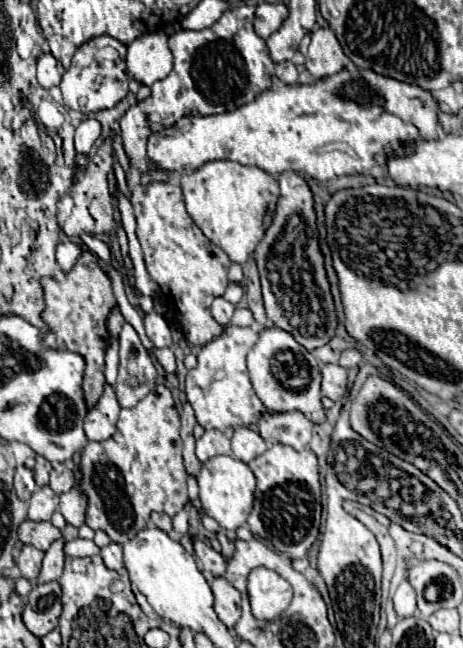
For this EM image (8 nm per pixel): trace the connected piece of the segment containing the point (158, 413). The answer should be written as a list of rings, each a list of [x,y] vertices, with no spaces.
[[[156,385],[136,407],[122,409],[120,419],[116,425],[116,433],[106,441],[90,441],[80,451],[80,473],[82,479],[78,483],[78,489],[88,499],[86,507],[86,525],[96,529],[102,529],[114,543],[128,543],[142,531],[148,521],[150,513],[168,513],[174,517],[188,501],[186,493],[186,467],[182,461],[184,443],[180,439],[180,415],[174,407],[172,393],[166,385]]]

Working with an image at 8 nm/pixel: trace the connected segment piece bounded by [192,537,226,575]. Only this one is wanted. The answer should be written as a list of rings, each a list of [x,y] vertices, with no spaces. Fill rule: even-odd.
[[[194,537],[192,543],[194,543],[194,553],[196,553],[200,565],[208,573],[212,573],[212,575],[224,575],[224,571],[226,571],[226,559],[218,551],[214,551],[210,547],[210,543],[206,543],[204,539]]]

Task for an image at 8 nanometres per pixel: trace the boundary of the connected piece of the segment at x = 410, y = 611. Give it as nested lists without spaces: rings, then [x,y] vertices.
[[[402,585],[394,593],[394,609],[398,617],[408,617],[416,613],[416,591],[410,585]]]

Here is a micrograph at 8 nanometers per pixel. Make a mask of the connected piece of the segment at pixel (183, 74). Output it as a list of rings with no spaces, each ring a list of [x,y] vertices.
[[[242,3],[224,11],[224,17],[210,27],[210,43],[204,53],[204,31],[178,31],[170,35],[170,49],[174,55],[174,69],[166,79],[152,85],[152,95],[132,105],[120,121],[124,149],[130,165],[146,171],[150,159],[146,157],[146,139],[162,127],[174,125],[184,115],[214,115],[234,111],[250,103],[272,85],[274,63],[268,55],[266,41],[254,31],[254,7]]]

